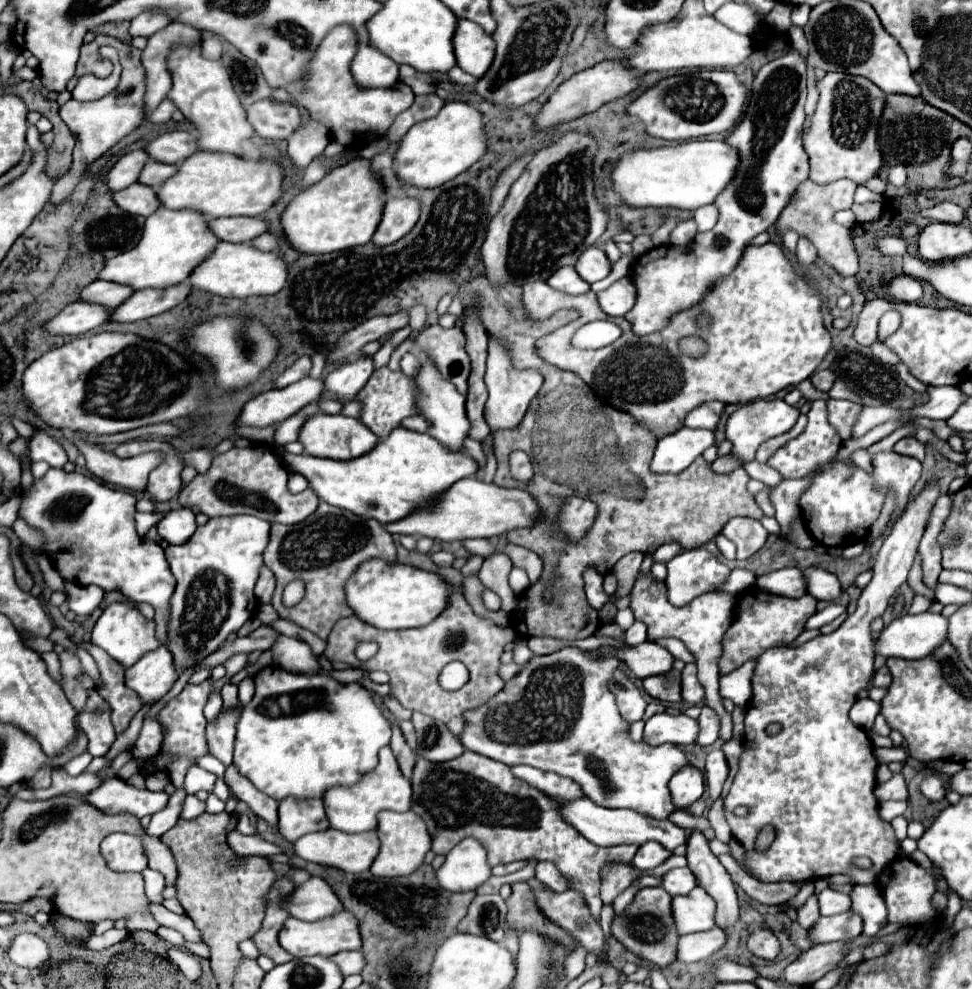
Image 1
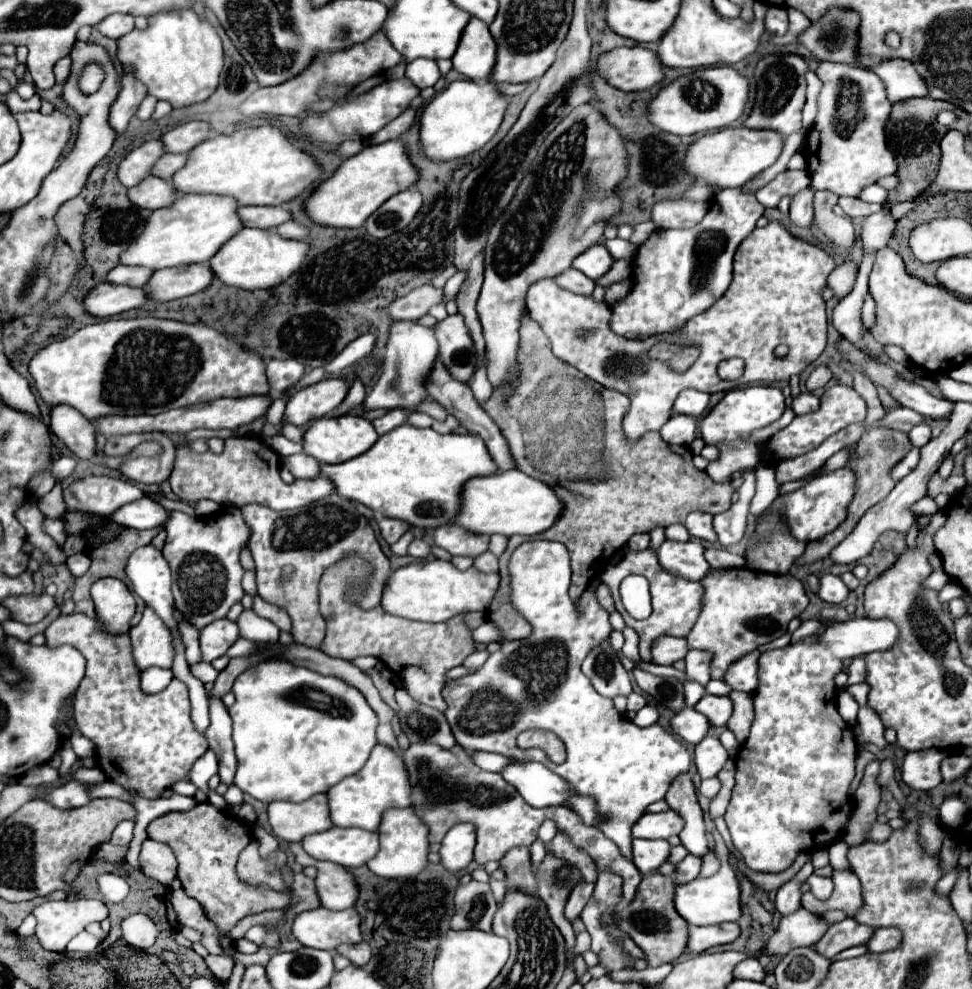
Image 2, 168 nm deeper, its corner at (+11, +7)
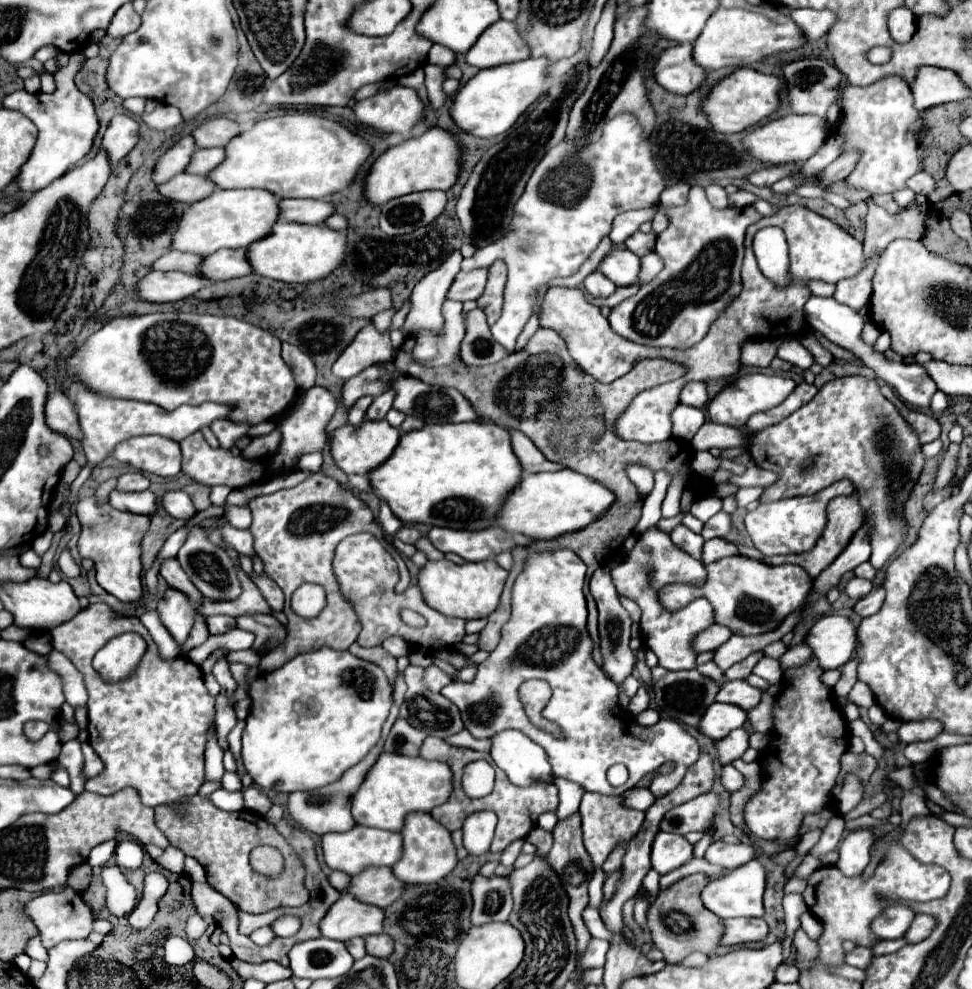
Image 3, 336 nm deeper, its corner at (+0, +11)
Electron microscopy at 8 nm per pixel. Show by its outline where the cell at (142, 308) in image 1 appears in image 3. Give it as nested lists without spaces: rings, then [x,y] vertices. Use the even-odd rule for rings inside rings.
[[[220,249],[204,259],[198,273],[210,281],[220,281],[250,275],[252,267],[248,263],[246,249]]]

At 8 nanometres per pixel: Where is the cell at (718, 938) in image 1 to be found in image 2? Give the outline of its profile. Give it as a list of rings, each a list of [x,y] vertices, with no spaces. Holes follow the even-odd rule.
[[[719,923],[719,925],[705,925],[705,927],[689,925],[687,951],[689,953],[703,953],[709,947],[731,943],[737,937],[739,937],[739,925],[737,923]]]

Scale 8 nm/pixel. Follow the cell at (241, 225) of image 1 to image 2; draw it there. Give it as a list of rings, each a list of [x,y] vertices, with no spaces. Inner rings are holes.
[[[241,207],[237,209],[237,213],[245,227],[255,229],[275,229],[277,225],[291,219],[289,211],[285,211],[283,207]]]

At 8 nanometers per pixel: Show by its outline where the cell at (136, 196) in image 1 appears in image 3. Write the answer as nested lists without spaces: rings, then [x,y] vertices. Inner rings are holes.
[[[180,173],[172,177],[168,183],[158,187],[162,195],[174,201],[184,201],[184,203],[196,203],[200,199],[206,199],[212,191],[216,191],[216,185],[200,175],[188,175]]]

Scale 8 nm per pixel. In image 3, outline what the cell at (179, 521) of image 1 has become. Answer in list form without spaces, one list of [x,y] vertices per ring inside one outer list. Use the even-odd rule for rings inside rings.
[[[114,489],[108,501],[118,511],[130,511],[130,513],[142,513],[142,515],[152,515],[156,507],[156,495],[152,491],[124,493]]]

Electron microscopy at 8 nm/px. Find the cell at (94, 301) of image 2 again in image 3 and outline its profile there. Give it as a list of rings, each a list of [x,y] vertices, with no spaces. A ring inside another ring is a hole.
[[[152,271],[138,283],[138,289],[140,297],[146,301],[172,303],[198,293],[206,283],[208,279],[198,273],[188,275],[182,271]]]

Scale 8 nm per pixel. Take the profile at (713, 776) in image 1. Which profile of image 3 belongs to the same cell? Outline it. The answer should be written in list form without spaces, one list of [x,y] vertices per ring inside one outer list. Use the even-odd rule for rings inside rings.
[[[736,729],[732,731],[730,735],[726,735],[724,739],[720,739],[716,743],[716,749],[718,749],[718,755],[720,755],[720,763],[722,765],[728,765],[730,761],[742,757],[742,753],[748,749],[748,731],[746,729]]]

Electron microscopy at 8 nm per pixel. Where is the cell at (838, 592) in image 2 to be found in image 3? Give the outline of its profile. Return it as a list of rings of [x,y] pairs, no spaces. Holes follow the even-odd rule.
[[[854,577],[854,579],[846,585],[846,593],[848,593],[848,597],[852,597],[852,599],[860,599],[860,597],[868,595],[868,593],[872,591],[872,587],[874,587],[874,585],[872,585],[872,581]]]

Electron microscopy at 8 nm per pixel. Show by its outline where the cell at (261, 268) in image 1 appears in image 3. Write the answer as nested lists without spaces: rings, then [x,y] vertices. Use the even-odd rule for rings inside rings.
[[[278,221],[270,235],[252,243],[248,251],[248,261],[254,273],[270,277],[284,283],[308,283],[328,277],[336,271],[346,255],[348,239],[346,233],[334,231],[328,225],[300,225],[300,223],[282,223]]]

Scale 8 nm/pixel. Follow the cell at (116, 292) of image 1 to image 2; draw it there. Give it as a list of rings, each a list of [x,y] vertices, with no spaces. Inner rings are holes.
[[[119,265],[113,271],[109,271],[107,281],[113,285],[129,285],[129,287],[143,287],[147,283],[147,279],[151,277],[151,269],[145,267],[125,267]]]

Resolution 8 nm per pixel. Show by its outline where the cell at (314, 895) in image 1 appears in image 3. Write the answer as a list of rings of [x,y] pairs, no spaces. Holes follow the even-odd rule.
[[[370,867],[360,875],[354,875],[348,887],[348,893],[356,895],[356,899],[376,905],[376,907],[390,907],[404,891],[408,889],[406,883],[396,879],[390,867]]]

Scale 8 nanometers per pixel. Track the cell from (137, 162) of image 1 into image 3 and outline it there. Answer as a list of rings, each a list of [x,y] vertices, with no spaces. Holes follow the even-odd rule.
[[[192,135],[182,137],[166,155],[160,157],[160,161],[154,169],[154,183],[166,183],[174,175],[184,173],[196,149],[198,147],[196,147],[196,141],[192,139]]]

